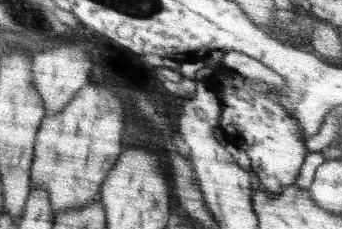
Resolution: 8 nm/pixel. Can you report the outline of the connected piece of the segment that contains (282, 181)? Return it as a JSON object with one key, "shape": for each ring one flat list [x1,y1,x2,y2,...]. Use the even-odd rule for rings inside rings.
{"shape":[[224,67,216,68,213,74,204,78,204,84,216,93,220,101,219,128,227,144,234,144,244,150,251,160,251,169,257,174,259,182,264,186,264,192,270,196,278,196,278,192,290,184,295,184,300,174,300,168,308,153,305,146,305,139,300,136,300,128,296,118,279,103,277,85,268,84,254,78,248,78,244,74,232,70,225,70]]}

